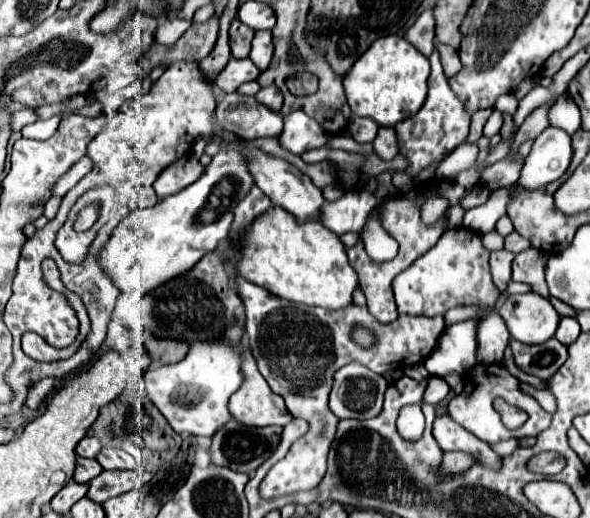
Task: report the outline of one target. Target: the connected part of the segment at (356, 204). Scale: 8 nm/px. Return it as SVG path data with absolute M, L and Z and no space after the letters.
M367 190L345 192L337 202L327 202L323 206L321 222L333 230L337 236L345 232L361 232L371 210L375 208L375 196Z

